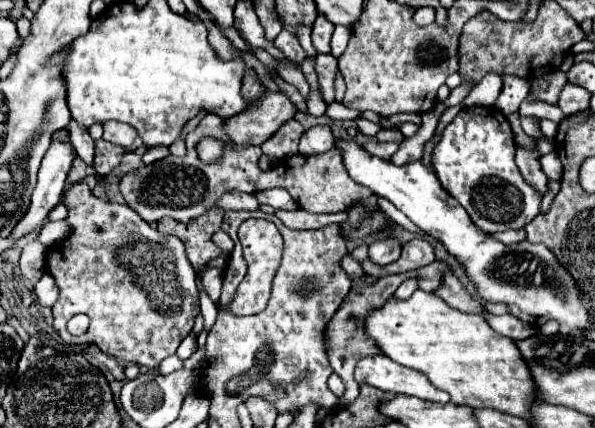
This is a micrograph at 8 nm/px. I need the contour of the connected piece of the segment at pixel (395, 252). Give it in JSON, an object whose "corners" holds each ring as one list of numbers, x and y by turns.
{"corners":[[387,238,387,240,377,240,369,246,369,260,377,266,387,266,399,258,401,246,397,240]]}

